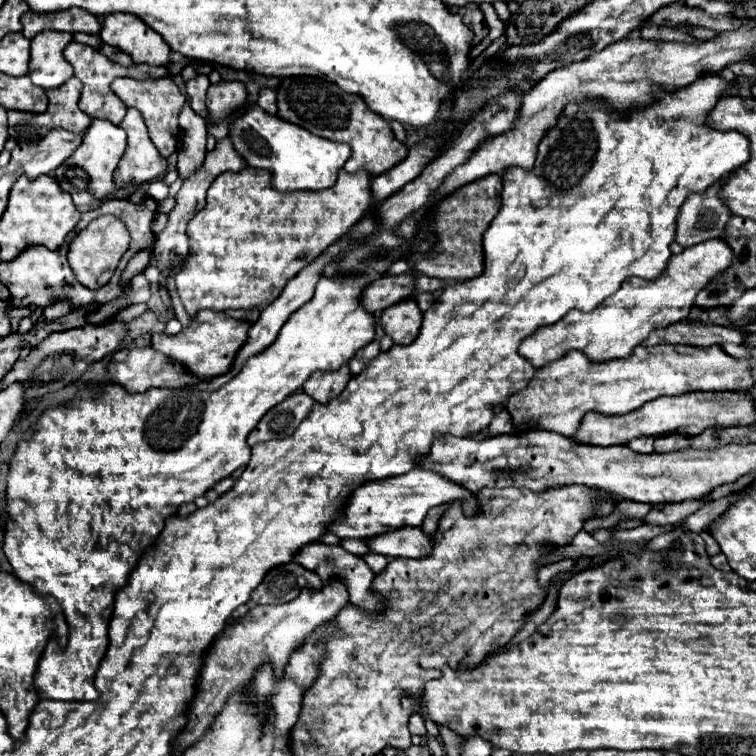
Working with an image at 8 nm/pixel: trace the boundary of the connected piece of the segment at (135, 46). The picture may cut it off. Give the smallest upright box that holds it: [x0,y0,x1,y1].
[99,14,171,68]

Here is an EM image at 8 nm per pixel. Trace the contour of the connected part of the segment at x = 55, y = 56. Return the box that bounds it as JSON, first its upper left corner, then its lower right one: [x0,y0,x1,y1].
[29,32,73,88]

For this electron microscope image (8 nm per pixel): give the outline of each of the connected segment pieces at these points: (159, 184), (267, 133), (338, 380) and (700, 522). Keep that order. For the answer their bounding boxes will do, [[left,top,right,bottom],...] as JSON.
[[139,181,169,201],[227,104,349,192],[303,365,351,404],[679,498,727,532]]

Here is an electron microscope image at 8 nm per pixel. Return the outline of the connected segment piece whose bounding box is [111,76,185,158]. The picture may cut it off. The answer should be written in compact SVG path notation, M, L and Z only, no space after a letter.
M117 78L111 84L113 92L125 102L125 106L133 106L137 108L147 124L149 130L149 138L151 142L157 146L157 150L161 152L161 156L171 156L177 150L177 142L179 142L179 112L185 104L185 96L183 92L177 88L177 84L171 78L147 78L147 80L135 80L135 78Z

